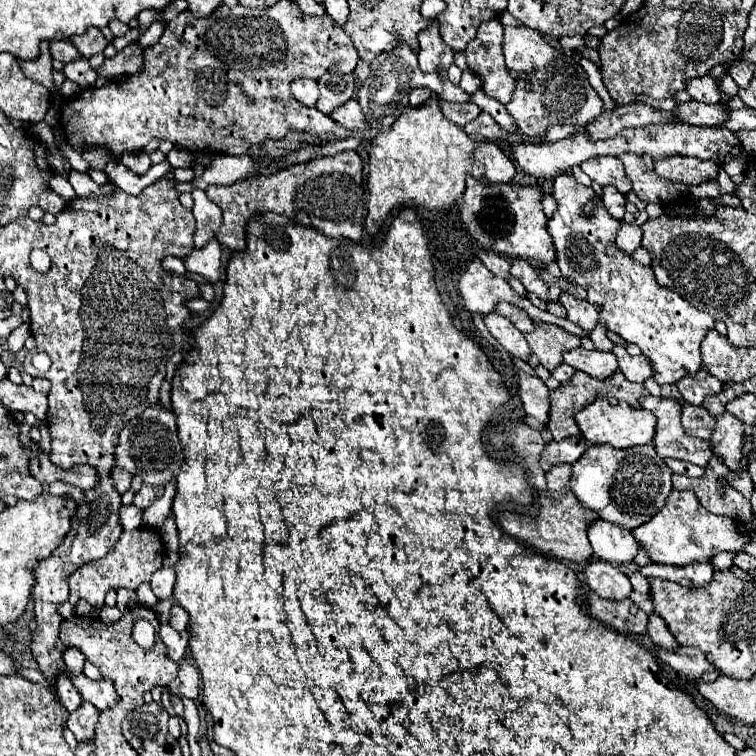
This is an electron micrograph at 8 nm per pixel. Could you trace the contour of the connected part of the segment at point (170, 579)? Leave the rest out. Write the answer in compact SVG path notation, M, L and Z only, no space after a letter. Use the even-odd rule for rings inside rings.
M163 566L151 578L151 588L153 588L153 592L159 600L171 598L173 596L173 586L175 586L175 570L173 568Z

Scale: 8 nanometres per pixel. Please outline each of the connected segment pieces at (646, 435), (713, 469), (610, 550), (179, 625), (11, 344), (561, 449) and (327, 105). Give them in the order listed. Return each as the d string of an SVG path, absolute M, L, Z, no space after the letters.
M597 398L591 406L575 414L575 422L589 444L611 444L615 448L631 448L639 444L651 444L655 436L655 416L643 408L631 408L625 402L613 398Z
M711 458L701 478L673 474L673 488L693 490L697 500L717 516L727 516L727 518L733 518L735 522L753 520L751 502L743 498L743 494L739 494L731 484L719 482L719 478L725 474L731 474L731 472L725 466L721 466L719 458Z
M597 518L589 524L587 536L593 546L595 558L605 562L627 564L633 562L633 558L639 552L639 544L629 530L603 518Z
M175 604L175 606L171 608L171 620L169 620L169 624L171 624L177 632L183 632L183 630L187 628L187 622L189 622L187 612L185 612L179 604Z
M23 324L23 326L19 326L9 334L9 338L7 338L7 346L8 349L15 354L15 352L19 352L23 346L25 346L25 340L31 336L31 328L29 328L29 324Z
M573 436L573 438L565 438L561 442L549 442L545 444L545 450L541 452L541 468L543 470L551 470L555 464L567 462L573 464L581 458L581 454L585 452L587 444L581 436Z
M325 74L319 78L321 98L317 110L331 114L337 106L343 106L353 98L355 92L355 74Z

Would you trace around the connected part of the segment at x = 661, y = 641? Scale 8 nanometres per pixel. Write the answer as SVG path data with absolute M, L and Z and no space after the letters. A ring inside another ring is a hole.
M649 614L649 624L647 624L647 634L653 640L655 646L663 646L667 650L677 648L677 640L673 638L673 634L669 632L665 620L659 614Z

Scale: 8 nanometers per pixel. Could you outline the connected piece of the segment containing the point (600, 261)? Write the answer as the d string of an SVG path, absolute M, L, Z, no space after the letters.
M561 174L561 176L555 178L553 196L557 200L557 210L555 210L553 218L549 218L547 230L549 230L549 234L553 238L557 266L561 268L561 276L565 280L571 280L571 282L583 286L587 290L587 300L589 302L601 304L601 308L603 308L601 314L603 316L599 316L599 318L609 330L617 332L627 344L639 346L643 356L649 358L651 368L653 368L653 380L659 382L659 386L675 384L683 376L695 374L701 368L699 344L701 344L703 336L707 334L707 330L713 328L715 320L707 312L701 312L701 310L693 308L677 292L665 290L663 286L659 286L657 280L655 280L655 274L653 274L653 270L649 266L643 266L631 254L621 254L621 250L617 250L615 236L617 236L619 228L621 228L621 222L615 220L613 216L609 216L603 204L597 206L597 212L591 218L579 214L579 210L593 198L593 190L591 188L575 182L575 178L571 174Z

